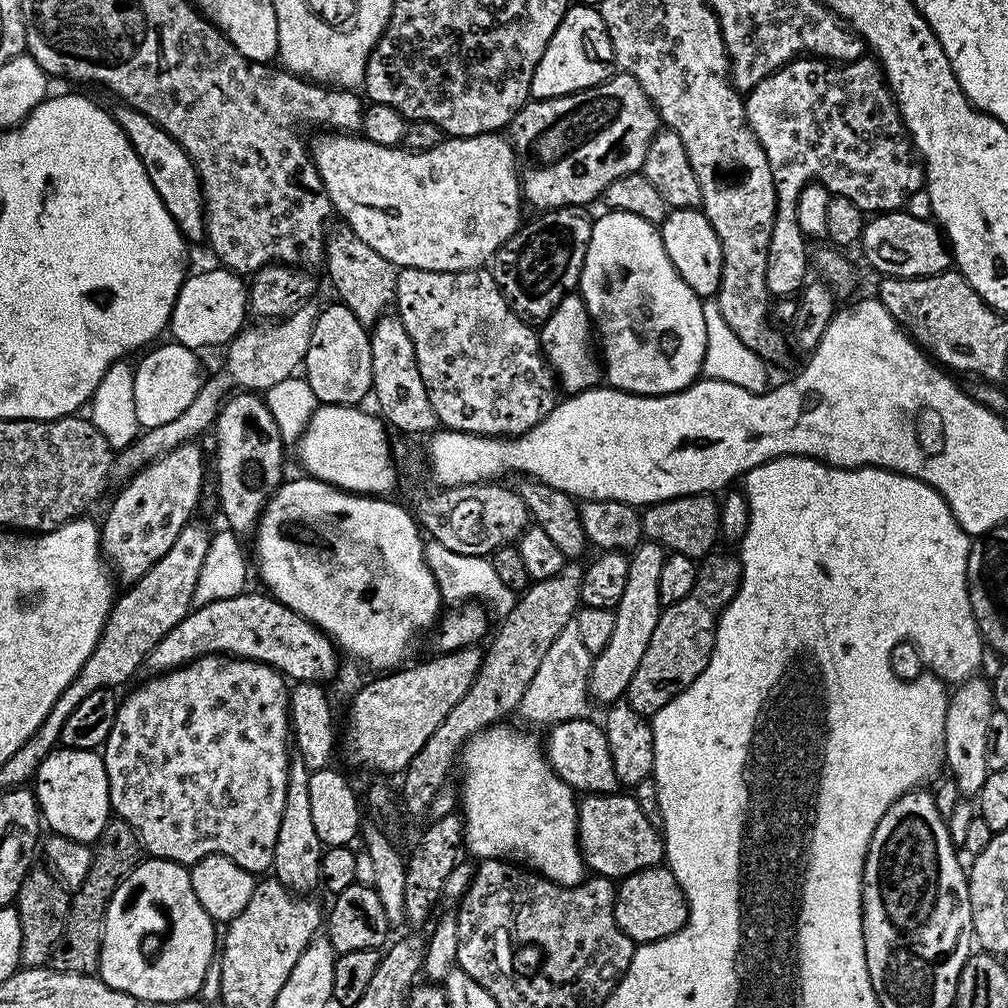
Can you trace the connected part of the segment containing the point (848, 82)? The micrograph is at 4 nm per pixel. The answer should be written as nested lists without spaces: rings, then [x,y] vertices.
[[[865,54],[859,60],[847,62],[833,62],[823,58],[797,58],[791,60],[788,64],[783,64],[775,72],[770,73],[766,78],[762,78],[762,82],[758,82],[758,86],[754,86],[746,93],[744,109],[746,110],[746,118],[748,119],[750,130],[758,138],[762,150],[766,150],[766,158],[770,162],[770,174],[776,183],[776,217],[772,223],[765,270],[766,286],[773,297],[795,297],[806,284],[804,275],[808,272],[808,262],[810,266],[810,260],[804,257],[806,237],[804,237],[802,230],[798,226],[798,214],[796,211],[798,210],[798,194],[802,194],[802,190],[807,184],[815,182],[828,189],[833,196],[850,198],[850,202],[859,204],[860,209],[865,214],[895,212],[903,209],[909,203],[911,195],[925,187],[924,165],[919,159],[914,158],[911,139],[904,130],[904,121],[901,120],[900,112],[896,108],[896,99],[893,98],[892,91],[888,89],[888,82],[884,78],[884,69],[880,67],[879,60],[871,55]]]

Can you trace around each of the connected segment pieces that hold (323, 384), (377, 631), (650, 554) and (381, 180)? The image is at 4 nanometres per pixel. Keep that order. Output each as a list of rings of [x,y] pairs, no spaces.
[[[332,302],[329,308],[321,307],[317,311],[314,334],[310,334],[302,365],[302,376],[313,390],[319,405],[356,406],[364,402],[360,400],[369,399],[372,390],[371,341],[369,329],[364,328],[344,304]]]
[[[303,478],[304,480],[285,479],[275,494],[268,500],[264,507],[264,513],[260,516],[260,521],[256,524],[254,539],[256,539],[256,560],[260,563],[260,576],[264,579],[263,587],[271,595],[290,610],[297,612],[299,616],[305,616],[309,622],[321,628],[324,633],[334,641],[337,649],[341,653],[349,652],[356,660],[361,660],[368,668],[377,668],[375,671],[380,674],[395,670],[405,663],[404,660],[412,652],[412,643],[427,630],[428,627],[437,623],[442,612],[442,599],[439,588],[434,582],[434,574],[426,566],[424,557],[425,541],[420,540],[422,529],[414,519],[413,513],[408,512],[400,504],[388,500],[392,498],[377,498],[367,494],[353,494],[343,488],[333,488],[331,484]]]
[[[645,539],[628,556],[629,569],[626,575],[626,590],[622,602],[614,609],[614,635],[606,642],[606,650],[595,653],[589,672],[588,694],[597,704],[611,706],[625,695],[628,683],[634,676],[638,662],[649,645],[650,636],[658,624],[662,605],[658,594],[658,574],[662,574],[666,549],[655,541]]]
[[[487,132],[477,136],[457,136],[455,138],[445,138],[434,150],[425,152],[410,152],[403,147],[387,148],[378,146],[374,142],[365,140],[360,134],[320,134],[314,144],[314,159],[316,169],[324,183],[326,194],[330,198],[332,207],[337,217],[341,216],[343,223],[366,246],[378,250],[382,258],[386,258],[397,269],[417,268],[418,270],[434,270],[435,272],[465,272],[471,268],[483,269],[491,261],[492,257],[500,251],[500,248],[518,231],[522,223],[520,217],[520,204],[522,205],[522,181],[518,171],[518,161],[516,153],[512,151],[512,141],[507,135],[500,132]]]

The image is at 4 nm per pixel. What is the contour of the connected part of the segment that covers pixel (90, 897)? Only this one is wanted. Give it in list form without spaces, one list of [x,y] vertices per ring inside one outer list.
[[[112,818],[109,820],[101,836],[92,848],[90,874],[86,874],[86,882],[77,892],[71,893],[68,906],[68,921],[63,934],[52,951],[50,967],[59,972],[91,976],[102,964],[102,949],[106,944],[106,929],[104,915],[108,909],[114,890],[142,860],[142,845],[133,830],[125,820]]]

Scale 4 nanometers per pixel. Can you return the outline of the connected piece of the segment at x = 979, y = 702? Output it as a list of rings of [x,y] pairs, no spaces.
[[[981,678],[965,680],[948,697],[946,726],[944,727],[944,764],[957,783],[961,797],[979,797],[988,777],[986,766],[986,730],[990,727],[990,714],[994,710],[994,688]]]

